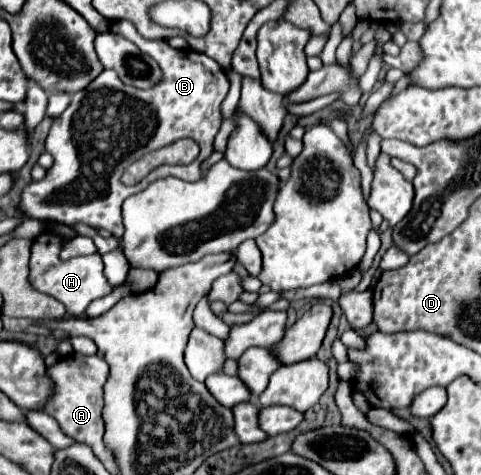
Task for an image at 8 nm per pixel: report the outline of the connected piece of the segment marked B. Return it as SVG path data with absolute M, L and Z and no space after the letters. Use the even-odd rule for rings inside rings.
M116 21L110 29L152 57L162 67L164 79L160 85L144 91L124 85L112 73L100 73L88 89L74 93L68 109L54 121L46 139L46 151L52 153L54 167L48 169L48 175L42 181L32 181L22 191L20 209L24 215L38 221L56 221L64 225L82 221L94 229L104 227L120 239L124 235L120 207L126 197L166 175L184 181L198 181L202 177L200 163L212 153L214 137L222 125L220 103L224 101L230 83L224 69L202 53L174 49L166 41L148 41L140 37L130 21ZM206 65L212 65L212 71L208 71ZM184 137L190 137L200 145L198 159L190 165L174 165L172 169L166 165L156 167L140 183L132 187L122 185L120 177L128 165L142 155Z

